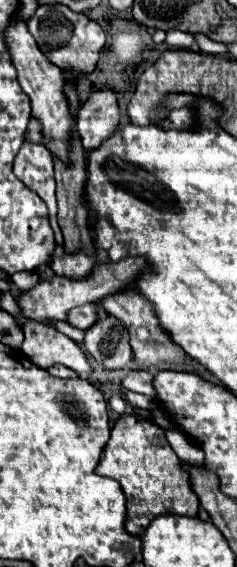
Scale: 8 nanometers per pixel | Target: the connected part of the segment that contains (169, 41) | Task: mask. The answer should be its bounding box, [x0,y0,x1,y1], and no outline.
[165,29,194,48]

